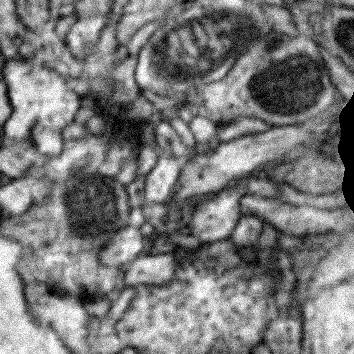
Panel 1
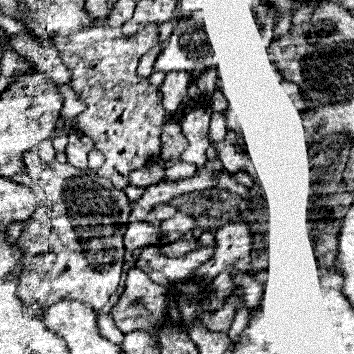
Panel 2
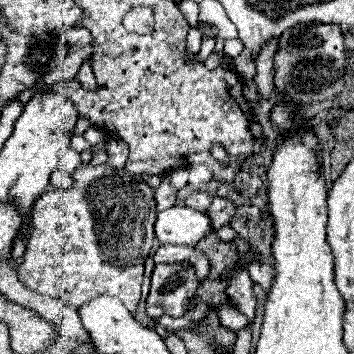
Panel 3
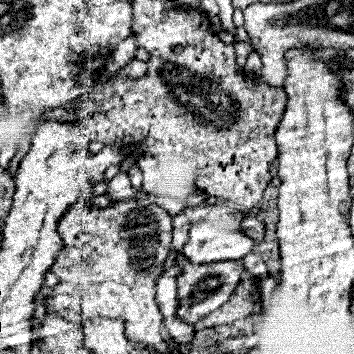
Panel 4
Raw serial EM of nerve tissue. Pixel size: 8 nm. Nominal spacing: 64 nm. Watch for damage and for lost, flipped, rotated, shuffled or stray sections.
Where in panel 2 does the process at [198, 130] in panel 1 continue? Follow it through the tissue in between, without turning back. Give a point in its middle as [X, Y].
[218, 104]

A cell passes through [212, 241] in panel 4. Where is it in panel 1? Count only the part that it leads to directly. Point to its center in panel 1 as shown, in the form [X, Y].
[119, 251]

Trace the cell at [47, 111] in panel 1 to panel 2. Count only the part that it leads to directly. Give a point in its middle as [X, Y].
[25, 112]

